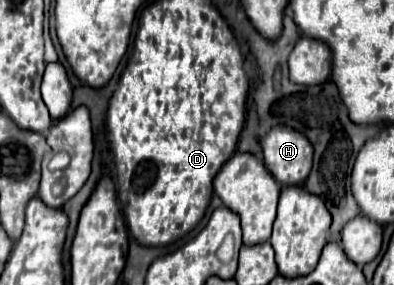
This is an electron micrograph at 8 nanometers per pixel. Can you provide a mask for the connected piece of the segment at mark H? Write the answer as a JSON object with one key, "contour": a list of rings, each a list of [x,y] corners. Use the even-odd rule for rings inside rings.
{"contour":[[[288,125],[272,127],[260,141],[264,165],[280,185],[304,185],[312,167],[312,145]]]}

